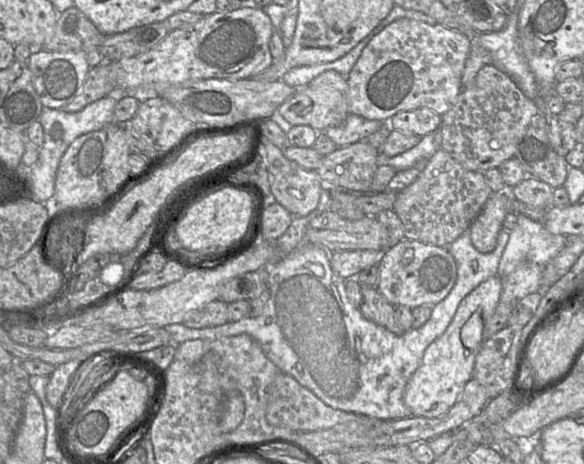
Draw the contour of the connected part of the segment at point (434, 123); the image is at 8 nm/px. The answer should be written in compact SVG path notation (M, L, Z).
M427 107L402 111L389 119L391 129L412 133L420 137L436 131L440 125L441 115Z

